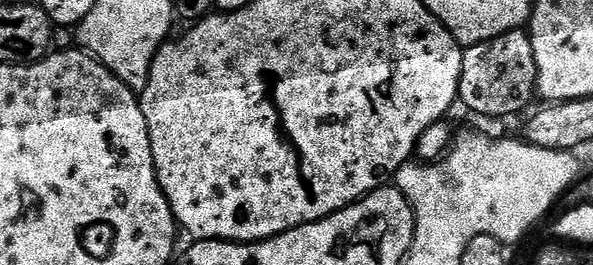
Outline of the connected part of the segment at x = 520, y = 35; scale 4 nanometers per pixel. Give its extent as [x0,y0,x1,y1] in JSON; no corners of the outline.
[459,30,537,115]

